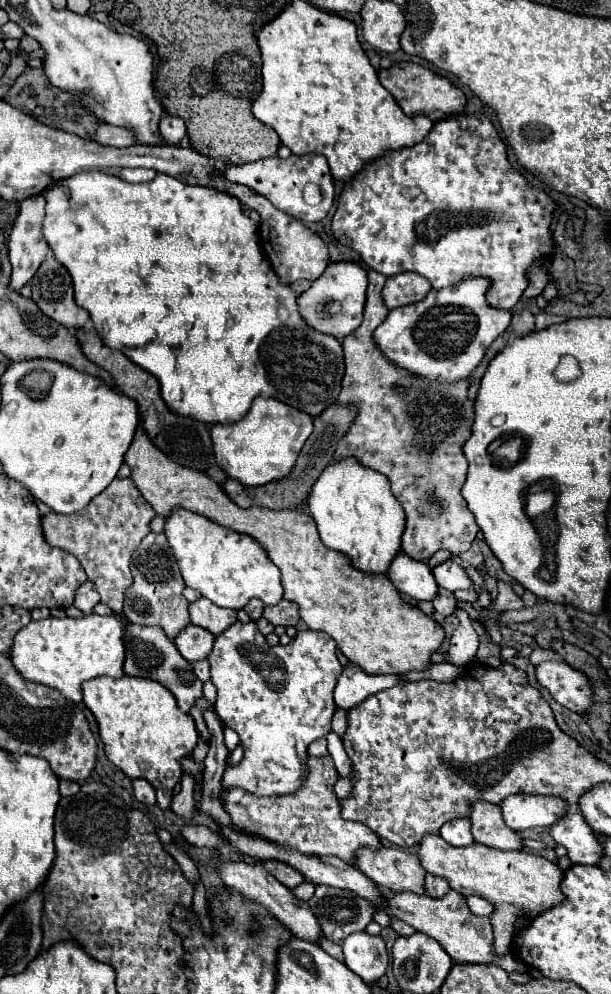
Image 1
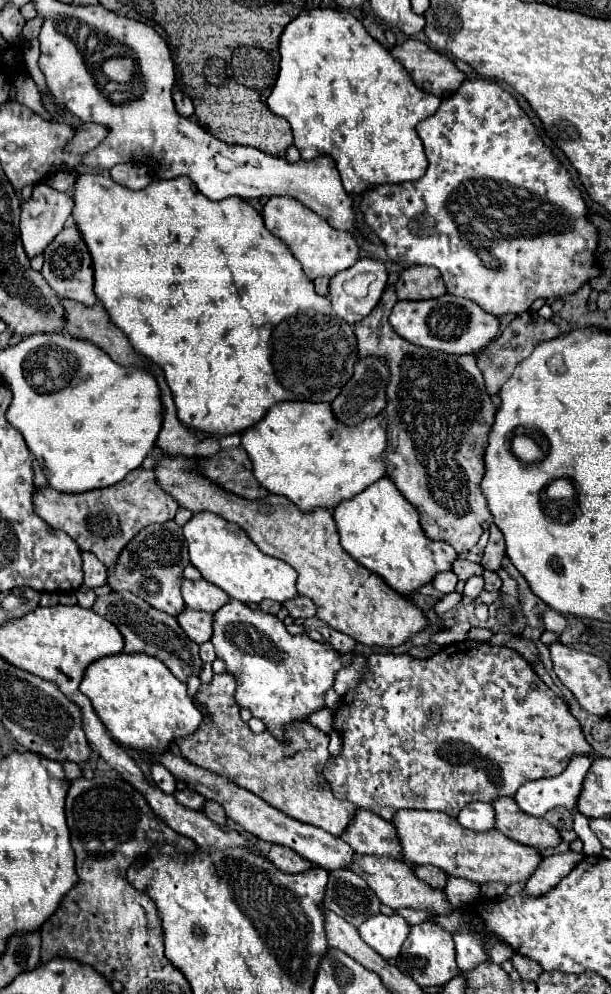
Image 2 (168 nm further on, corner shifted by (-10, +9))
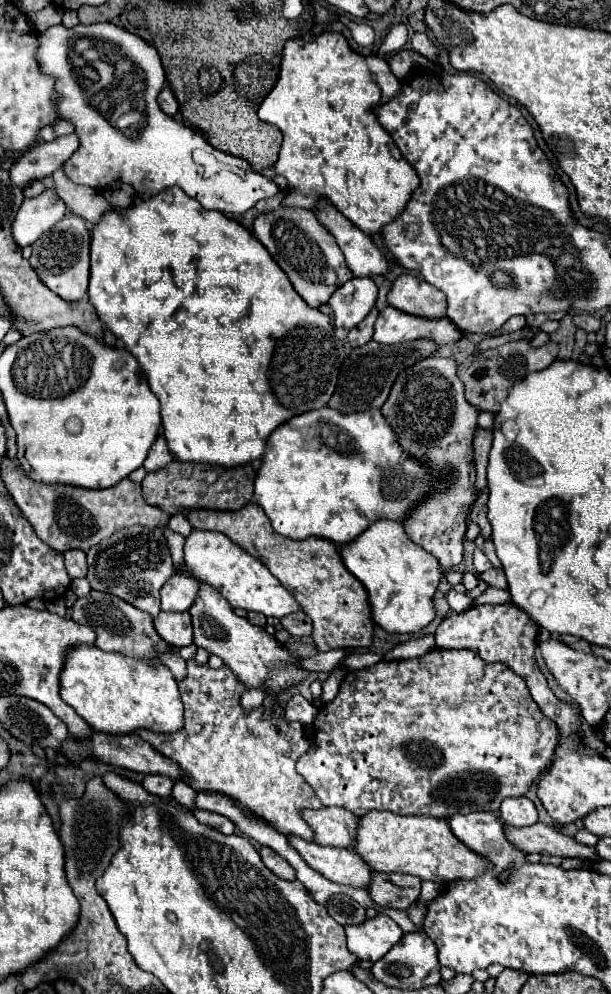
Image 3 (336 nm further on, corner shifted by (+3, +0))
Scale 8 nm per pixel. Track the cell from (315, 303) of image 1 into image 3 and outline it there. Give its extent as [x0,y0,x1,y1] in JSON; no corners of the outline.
[328,278,378,330]

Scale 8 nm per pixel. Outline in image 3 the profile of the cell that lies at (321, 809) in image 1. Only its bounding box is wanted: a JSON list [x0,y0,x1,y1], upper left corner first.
[138,660,322,840]

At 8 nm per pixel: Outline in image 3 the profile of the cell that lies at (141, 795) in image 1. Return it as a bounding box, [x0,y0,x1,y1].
[142,774,174,798]

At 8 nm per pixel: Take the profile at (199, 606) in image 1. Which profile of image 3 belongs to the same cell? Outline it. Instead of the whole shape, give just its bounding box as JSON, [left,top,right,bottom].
[160,574,198,612]

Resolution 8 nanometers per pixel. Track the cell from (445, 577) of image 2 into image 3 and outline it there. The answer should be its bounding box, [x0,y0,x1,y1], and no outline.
[446,590,474,612]

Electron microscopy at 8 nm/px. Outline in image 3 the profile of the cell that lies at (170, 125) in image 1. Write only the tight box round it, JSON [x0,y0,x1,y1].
[158,86,178,116]

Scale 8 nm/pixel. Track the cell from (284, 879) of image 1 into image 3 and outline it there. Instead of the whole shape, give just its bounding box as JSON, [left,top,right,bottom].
[260,846,296,880]

